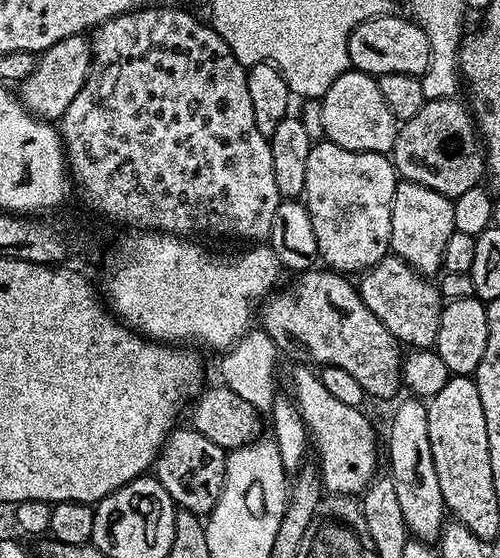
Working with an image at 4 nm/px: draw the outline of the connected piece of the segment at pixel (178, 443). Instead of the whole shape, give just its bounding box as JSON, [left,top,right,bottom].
[154,427,226,515]

